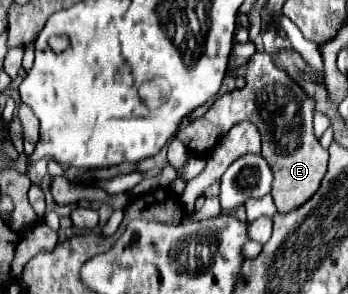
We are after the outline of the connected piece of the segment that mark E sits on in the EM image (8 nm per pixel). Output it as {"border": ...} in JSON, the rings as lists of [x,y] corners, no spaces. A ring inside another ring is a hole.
{"border":[[[257,52],[251,64],[253,72],[249,72],[251,80],[241,90],[225,92],[221,98],[213,102],[213,106],[197,120],[189,122],[185,128],[177,132],[177,138],[187,146],[189,152],[207,158],[219,140],[239,122],[249,120],[261,132],[261,156],[271,162],[275,180],[273,180],[273,202],[279,212],[291,212],[293,208],[303,206],[321,184],[321,178],[327,172],[329,154],[321,148],[319,140],[313,134],[313,112],[315,100],[303,92],[303,88],[289,78],[289,74],[273,64],[273,60],[265,52]]]}

